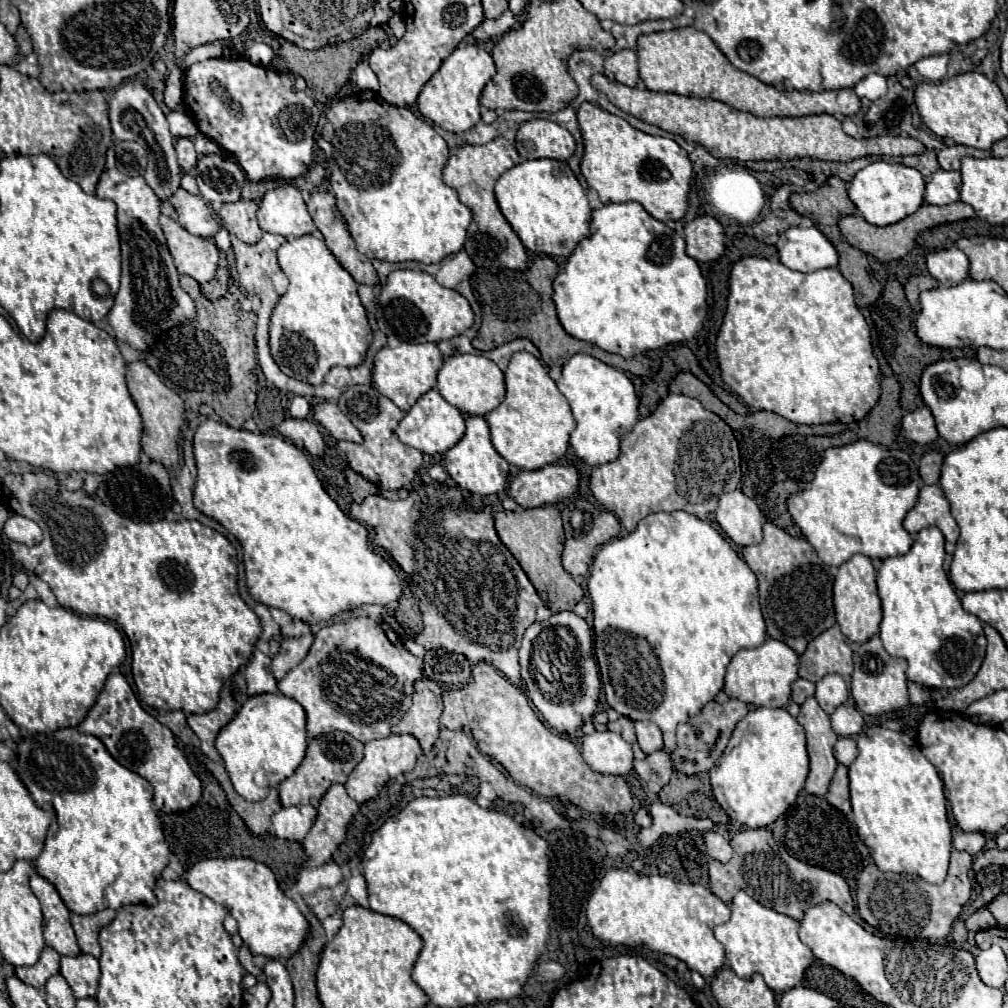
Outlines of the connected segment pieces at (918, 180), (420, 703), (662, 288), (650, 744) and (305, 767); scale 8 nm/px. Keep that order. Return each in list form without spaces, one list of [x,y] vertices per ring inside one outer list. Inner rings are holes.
[[[876,161],[856,173],[854,181],[850,183],[848,197],[852,199],[852,203],[858,207],[858,211],[862,213],[862,217],[868,223],[884,227],[884,225],[892,225],[892,223],[902,221],[904,217],[916,213],[922,207],[924,185],[926,185],[924,177],[918,169],[898,165],[898,163]]]
[[[420,679],[414,685],[412,695],[412,707],[406,711],[406,715],[400,719],[396,727],[392,727],[392,733],[398,735],[414,735],[424,755],[428,755],[438,739],[438,719],[442,715],[442,689],[430,679]]]
[[[612,203],[596,209],[590,235],[578,243],[562,273],[554,279],[554,303],[562,327],[576,339],[598,345],[608,353],[634,357],[642,351],[694,339],[708,315],[706,279],[698,261],[686,255],[680,233],[654,219],[640,203]]]
[[[636,721],[636,737],[640,749],[650,755],[654,751],[660,751],[664,747],[662,743],[662,731],[652,721]]]
[[[332,731],[332,733],[326,733],[322,737],[310,739],[304,761],[294,771],[294,775],[284,779],[278,787],[282,805],[284,807],[290,807],[290,805],[314,805],[314,807],[318,807],[322,795],[330,789],[332,783],[346,783],[348,775],[362,761],[362,755],[364,755],[364,745],[360,741],[356,741],[352,735],[346,735],[342,731]]]

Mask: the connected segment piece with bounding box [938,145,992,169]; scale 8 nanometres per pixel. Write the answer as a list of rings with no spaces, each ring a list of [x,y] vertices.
[[[952,145],[952,147],[944,147],[938,153],[938,163],[942,169],[960,169],[960,161],[962,157],[972,155],[972,157],[990,157],[990,151],[980,151],[980,149],[972,149],[966,145]]]

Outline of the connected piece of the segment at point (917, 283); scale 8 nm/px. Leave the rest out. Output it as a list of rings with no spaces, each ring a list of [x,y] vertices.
[[[916,275],[916,277],[912,277],[908,283],[906,283],[906,297],[908,297],[908,301],[910,301],[910,305],[912,305],[912,309],[918,313],[920,311],[920,301],[918,301],[918,297],[920,297],[920,293],[922,291],[928,291],[928,289],[934,289],[934,287],[938,287],[938,281],[936,279],[932,279],[930,275]]]

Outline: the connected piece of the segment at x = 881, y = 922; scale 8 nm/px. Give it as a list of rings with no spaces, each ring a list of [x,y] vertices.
[[[952,851],[950,857],[950,869],[948,869],[948,877],[942,885],[930,885],[926,881],[922,881],[916,875],[908,875],[908,873],[888,873],[888,871],[880,871],[876,865],[868,865],[858,881],[856,881],[856,901],[858,901],[858,913],[860,917],[872,925],[874,929],[878,929],[884,935],[896,935],[896,937],[924,937],[928,941],[938,941],[944,939],[950,931],[952,931],[952,923],[954,919],[962,913],[964,903],[970,899],[972,893],[972,883],[970,883],[970,867],[972,867],[972,857],[970,853],[964,851]]]

